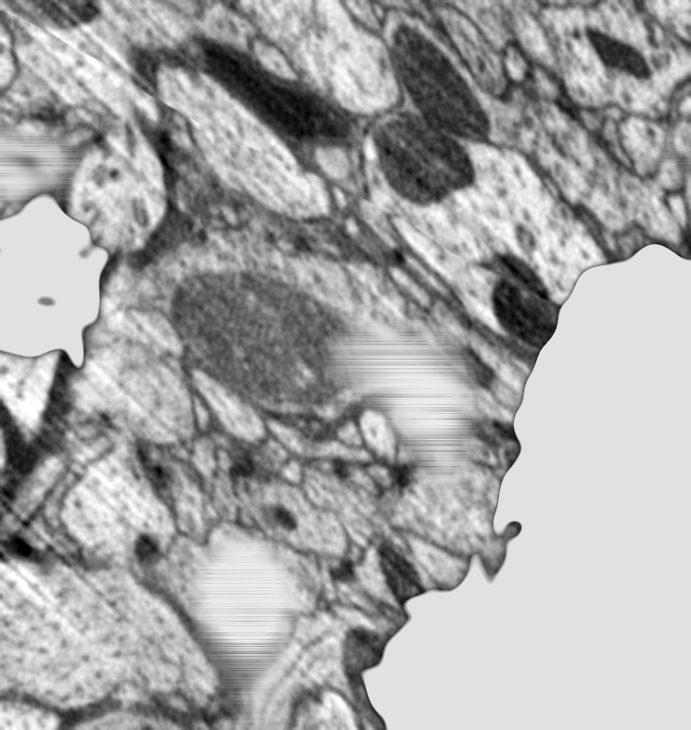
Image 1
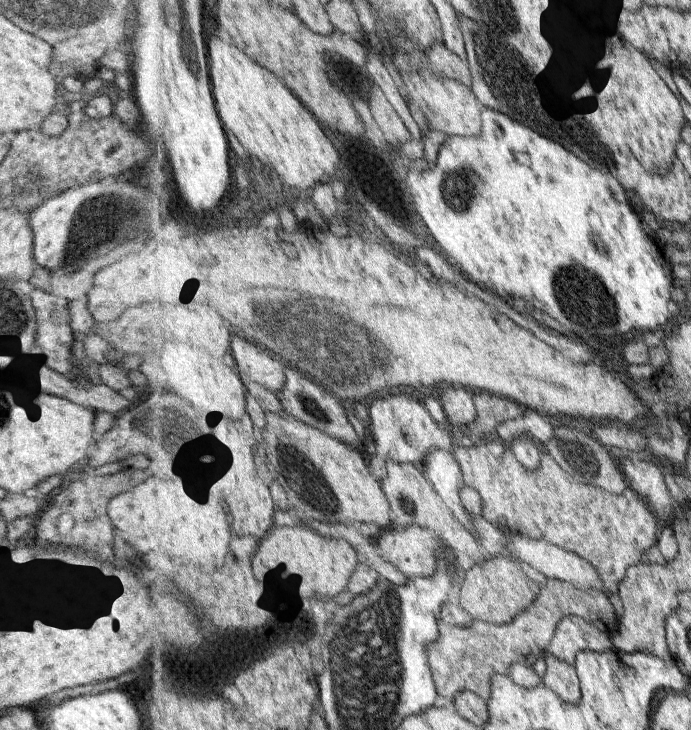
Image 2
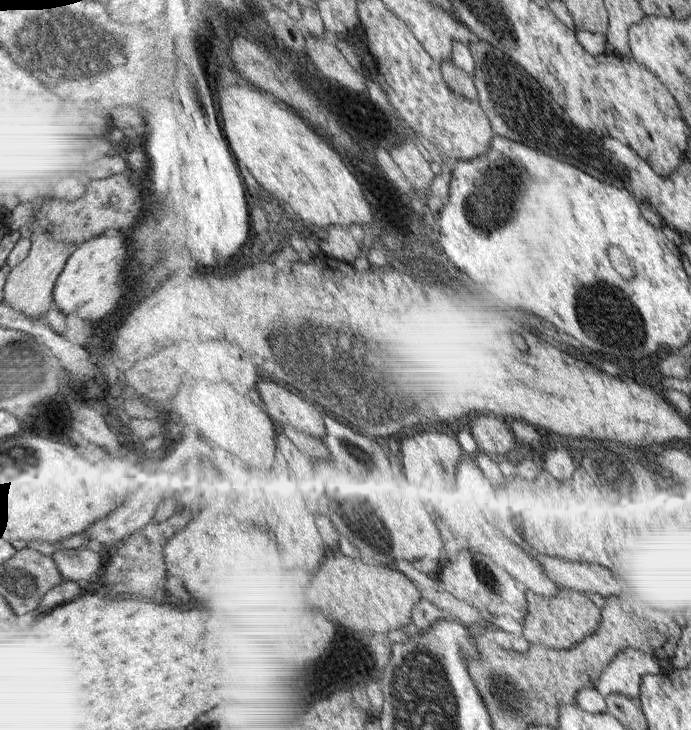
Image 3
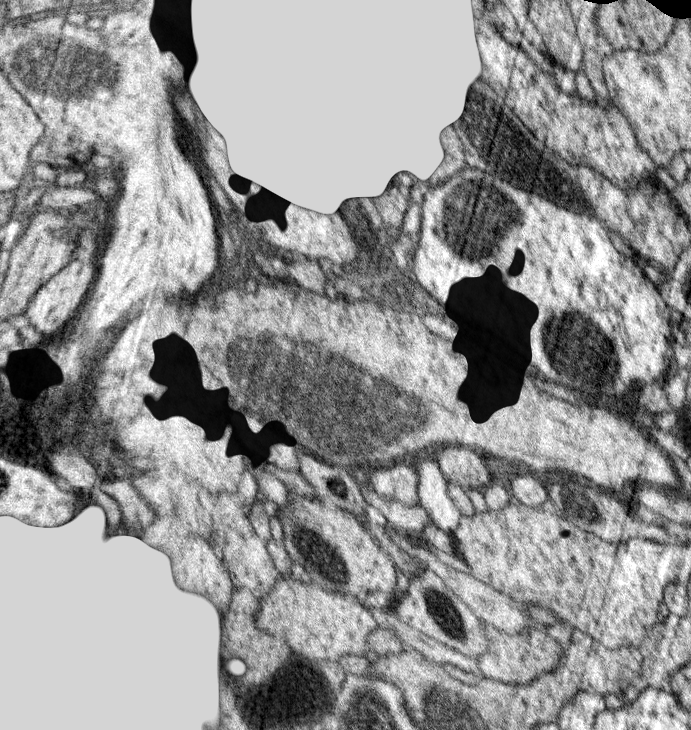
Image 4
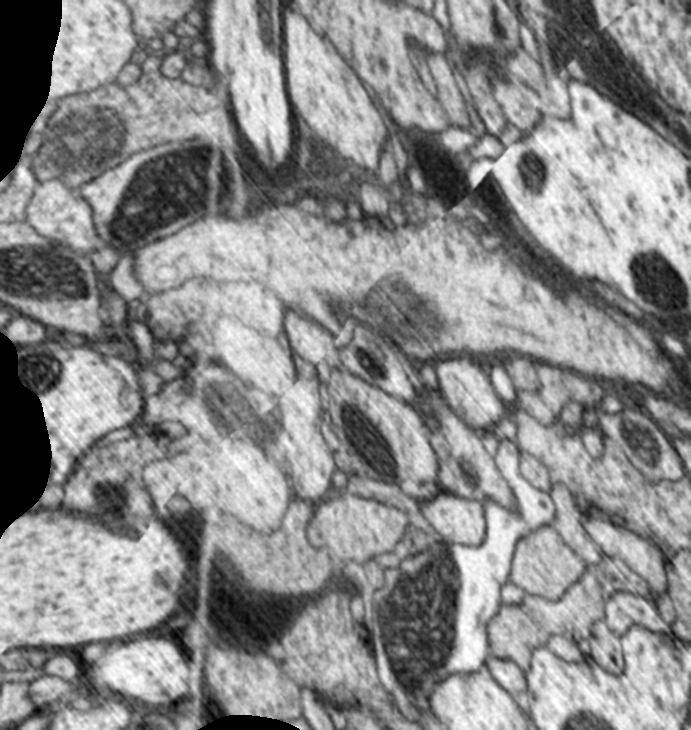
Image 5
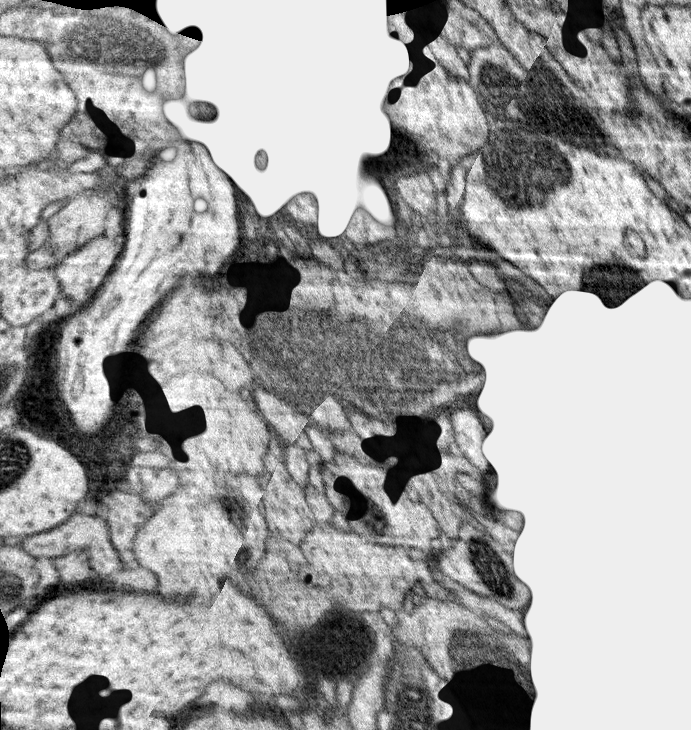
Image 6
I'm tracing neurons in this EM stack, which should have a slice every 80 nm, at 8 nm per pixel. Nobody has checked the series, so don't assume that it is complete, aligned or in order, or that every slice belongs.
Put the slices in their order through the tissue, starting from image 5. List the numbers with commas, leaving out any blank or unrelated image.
5, 2, 3, 4, 6, 1

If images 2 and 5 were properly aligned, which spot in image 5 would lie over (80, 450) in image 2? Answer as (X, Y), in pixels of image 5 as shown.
(121, 411)

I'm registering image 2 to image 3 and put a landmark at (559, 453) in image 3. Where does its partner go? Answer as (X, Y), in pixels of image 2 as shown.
(521, 425)

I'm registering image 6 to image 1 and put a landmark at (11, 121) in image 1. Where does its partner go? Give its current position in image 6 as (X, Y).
(71, 152)

